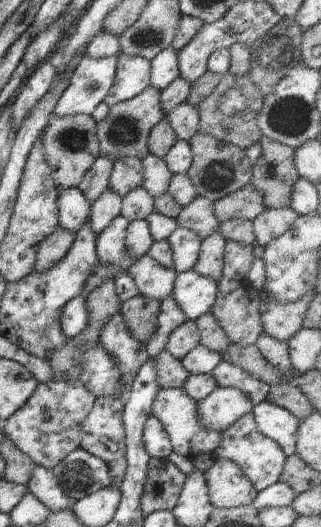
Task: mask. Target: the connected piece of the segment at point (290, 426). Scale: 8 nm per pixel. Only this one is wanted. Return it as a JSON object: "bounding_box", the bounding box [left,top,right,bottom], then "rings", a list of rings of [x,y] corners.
{"bounding_box":[252,400,300,456],"rings":[[[264,400],[262,403],[258,403],[258,405],[253,407],[252,416],[256,421],[260,433],[263,433],[266,437],[278,443],[287,456],[297,454],[296,440],[298,437],[296,437],[296,433],[298,433],[300,420],[291,411]]]}

